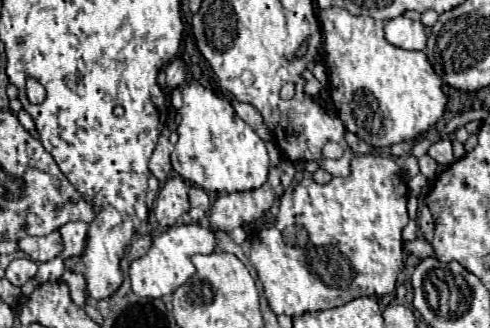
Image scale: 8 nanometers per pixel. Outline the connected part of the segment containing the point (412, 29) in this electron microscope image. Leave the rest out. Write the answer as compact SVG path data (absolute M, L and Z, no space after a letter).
M395 17L385 23L385 39L401 49L425 49L427 33L421 21L413 21L409 17Z

